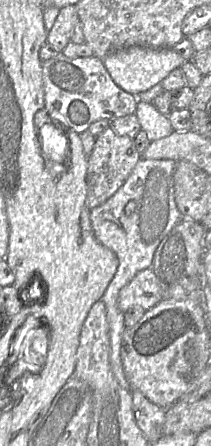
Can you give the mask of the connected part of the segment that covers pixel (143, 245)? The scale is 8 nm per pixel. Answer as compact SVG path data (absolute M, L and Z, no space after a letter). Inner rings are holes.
M140 159L137 162L136 166L134 167L133 171L131 172L128 179L116 191L116 193L113 196L111 196L102 205L90 210L90 220L91 220L92 229L93 229L96 239L101 244L103 244L104 246L111 249L116 254L116 256L118 258L117 270L116 270L112 280L110 281L109 285L107 286L101 300L104 302L104 304L106 306L107 320L108 320L108 324L109 324L111 368L112 368L113 374L114 374L115 378L117 379L118 383L120 384L120 386L126 390L131 390L130 384L125 376L123 365L122 365L122 360L121 360L121 341L122 341L122 336L123 336L123 333L124 333L126 327L124 324L124 313L118 307L118 296L119 296L120 290L125 285L127 285L140 271L152 267L153 257L154 257L154 253L155 253L157 247L159 246L159 244L161 243L163 238L184 218L183 215L181 214L181 212L179 211L179 209L176 205L176 202L175 202L175 194L174 194L174 171L175 171L175 168L176 168L176 162L174 160L170 160L170 159L145 159L145 160ZM127 205L133 205L133 211L130 214L125 212L125 208L127 207Z

